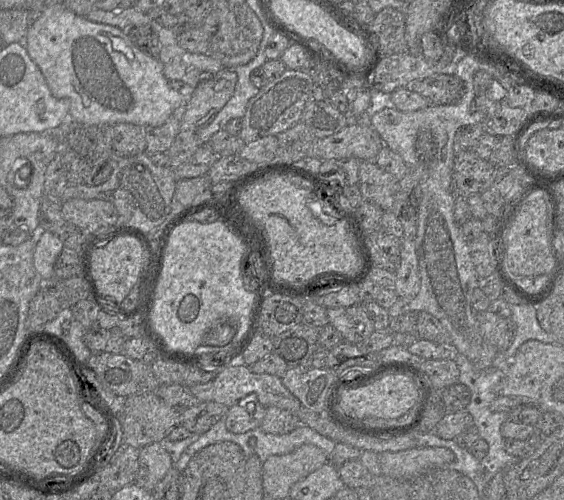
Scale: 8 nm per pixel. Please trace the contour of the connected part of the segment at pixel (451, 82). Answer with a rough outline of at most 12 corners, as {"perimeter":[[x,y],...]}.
{"perimeter":[[453,72],[435,73],[411,87],[431,104],[454,104],[464,94]]}

